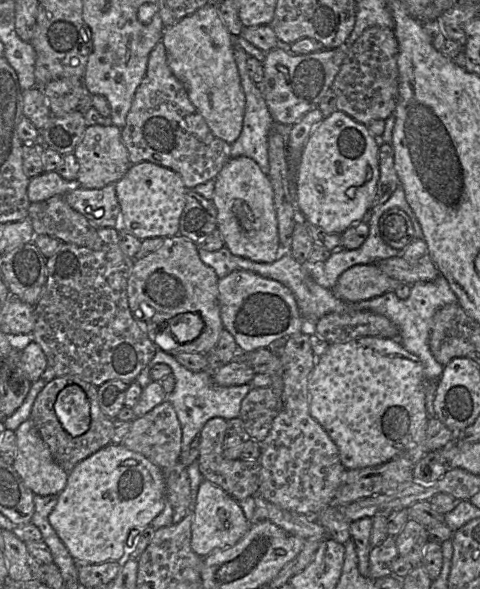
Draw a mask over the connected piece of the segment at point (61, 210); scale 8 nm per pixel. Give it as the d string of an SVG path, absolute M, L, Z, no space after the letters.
M65 195L30 203L28 211L35 235L48 235L80 247L93 246L97 230L82 214L69 206Z

